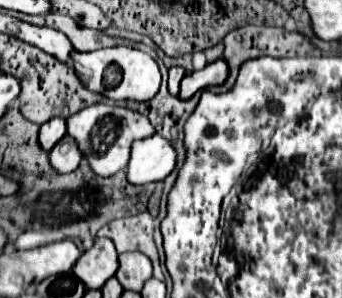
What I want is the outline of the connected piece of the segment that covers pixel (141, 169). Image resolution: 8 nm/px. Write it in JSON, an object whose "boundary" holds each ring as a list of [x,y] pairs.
{"boundary":[[[155,133],[147,139],[133,143],[127,179],[135,185],[163,181],[175,169],[175,163],[177,163],[175,147]]]}

